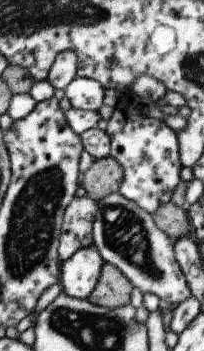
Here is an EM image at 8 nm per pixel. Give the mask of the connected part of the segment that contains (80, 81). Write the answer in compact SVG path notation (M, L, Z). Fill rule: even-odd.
M77 76L64 90L72 108L98 111L103 105L104 89L98 81Z

